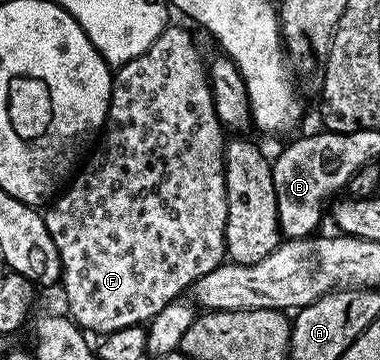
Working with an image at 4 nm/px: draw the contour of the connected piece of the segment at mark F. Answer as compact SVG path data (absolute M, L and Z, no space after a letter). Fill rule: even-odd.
M175 24L168 25L167 29L161 32L161 36L157 36L157 40L153 40L150 48L141 52L141 56L137 56L125 63L124 66L118 67L111 79L111 103L107 109L105 129L101 134L103 147L95 155L92 153L86 159L86 162L88 161L87 167L83 171L80 169L70 179L66 189L50 203L50 206L52 205L51 211L46 211L43 214L45 224L49 228L49 236L53 236L53 244L57 244L57 252L61 256L61 264L63 265L61 287L63 286L63 294L67 297L67 306L71 309L69 317L84 332L102 336L117 332L121 328L150 323L151 318L157 316L157 312L161 312L161 308L165 308L170 302L176 301L182 295L179 294L182 290L190 291L194 287L195 281L201 276L205 276L205 272L213 272L213 268L223 265L225 261L227 249L227 241L225 240L227 192L225 190L225 168L223 167L225 127L219 121L215 111L214 98L210 96L199 98L199 78L206 79L208 74L209 70L205 65L205 58L203 62L194 36ZM167 54L175 61L175 66L167 66Z

